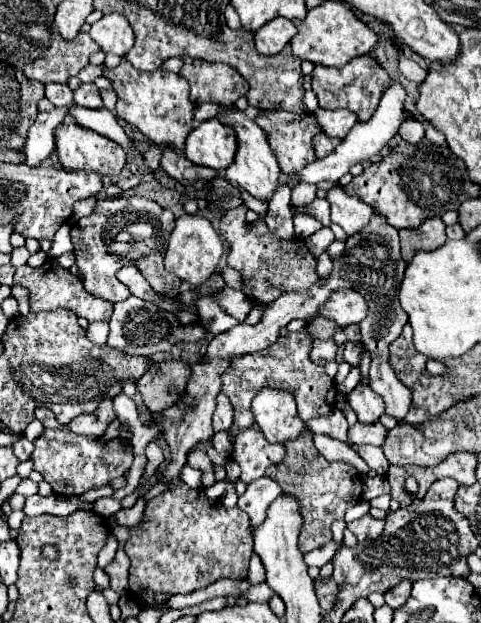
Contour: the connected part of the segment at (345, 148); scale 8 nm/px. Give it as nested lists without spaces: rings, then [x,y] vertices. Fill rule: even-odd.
[[[391,82],[391,86],[383,92],[383,98],[381,98],[375,114],[365,124],[357,122],[351,128],[351,132],[341,140],[341,144],[333,150],[333,154],[329,154],[323,160],[315,160],[313,166],[305,166],[305,170],[295,180],[297,182],[309,182],[309,184],[317,184],[321,180],[333,182],[333,180],[339,180],[343,174],[347,174],[351,166],[377,156],[383,150],[383,146],[387,146],[399,134],[401,122],[405,120],[405,96],[407,96],[407,90],[399,82]]]

